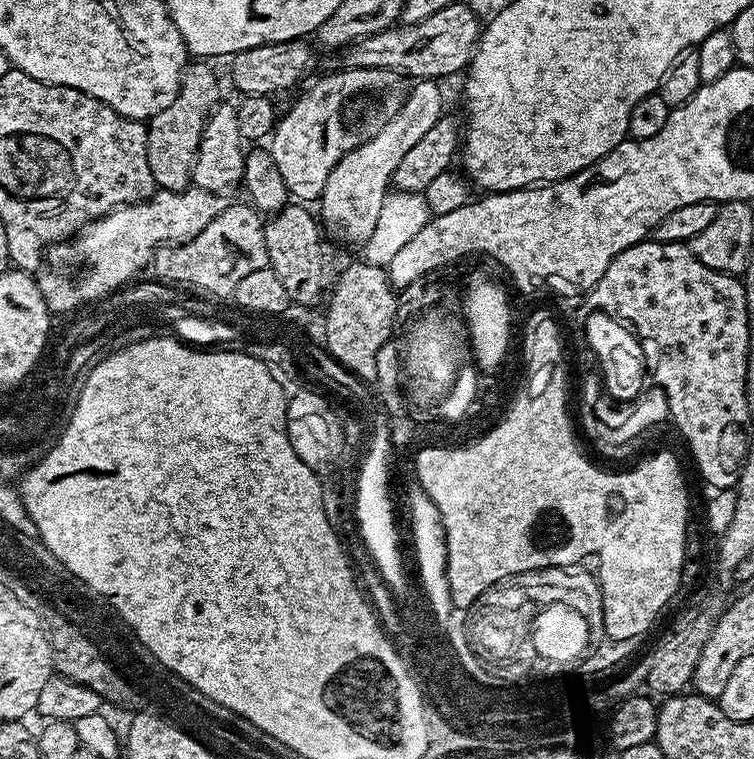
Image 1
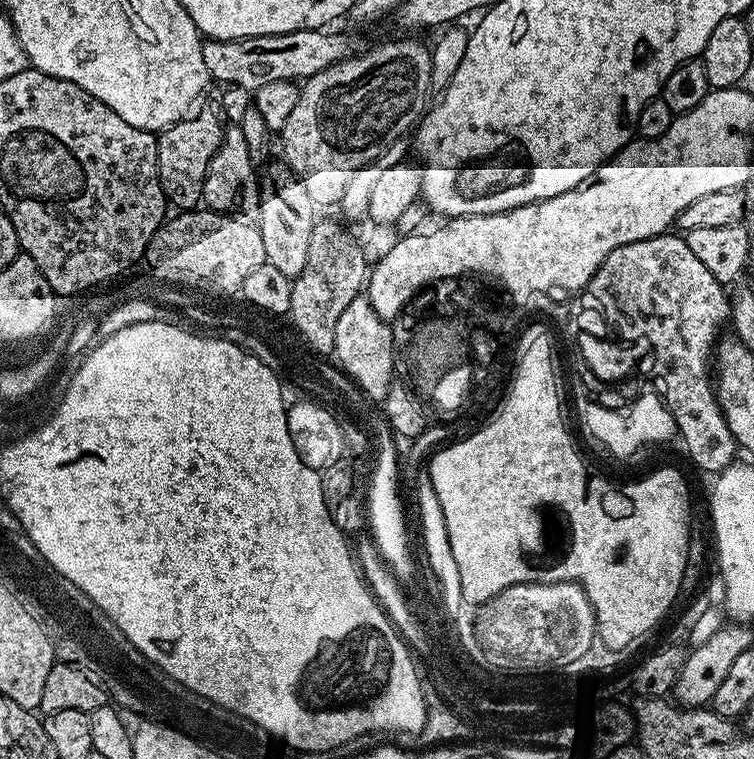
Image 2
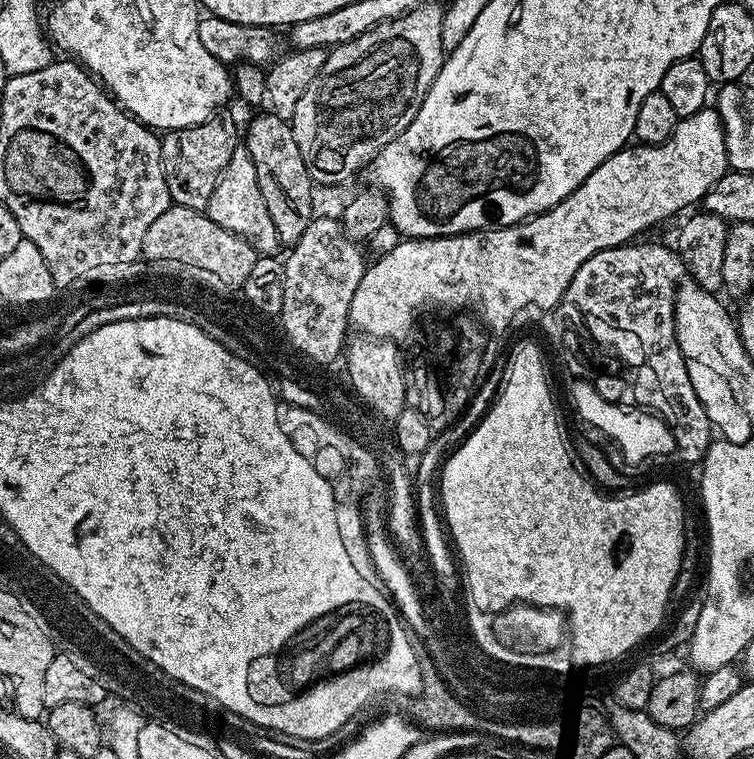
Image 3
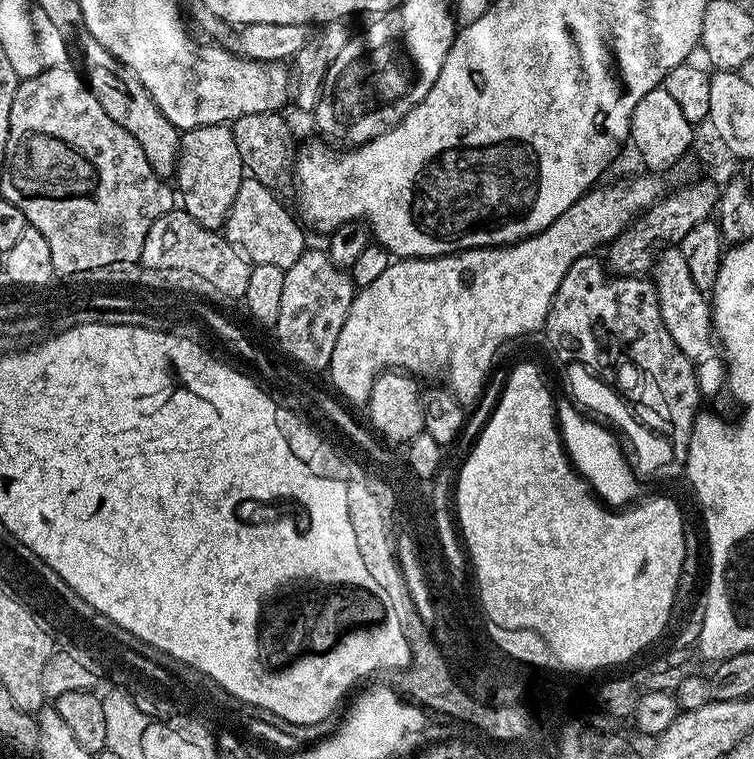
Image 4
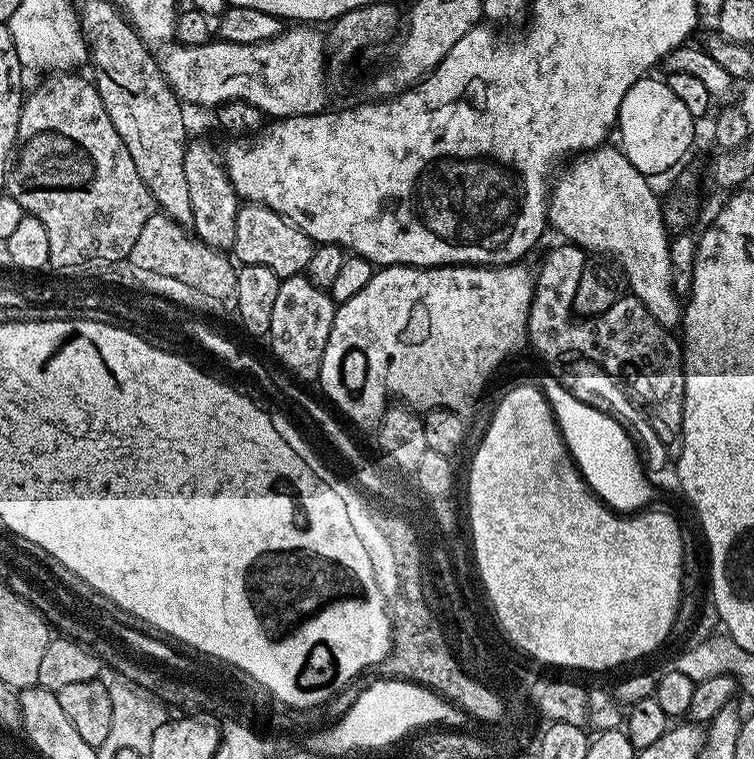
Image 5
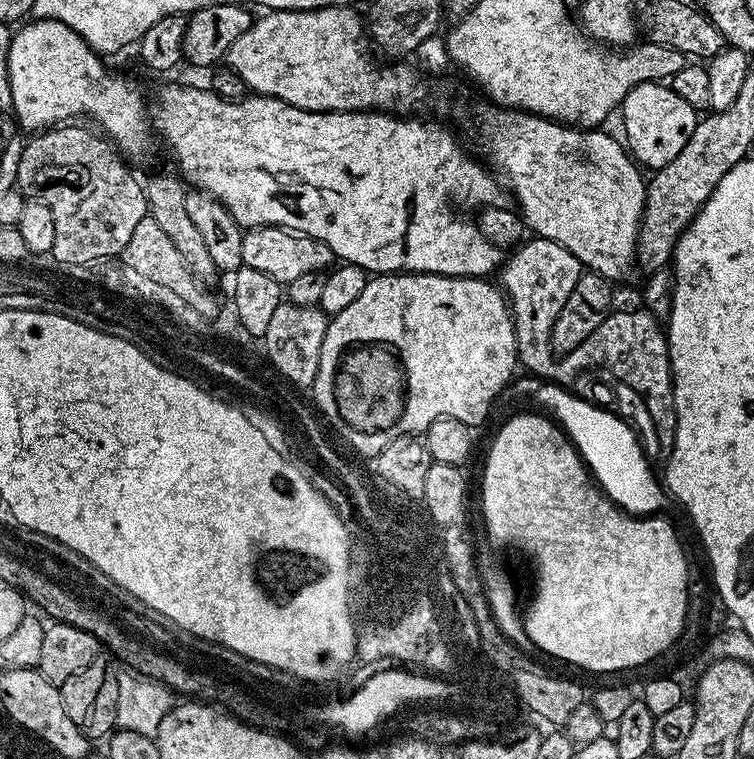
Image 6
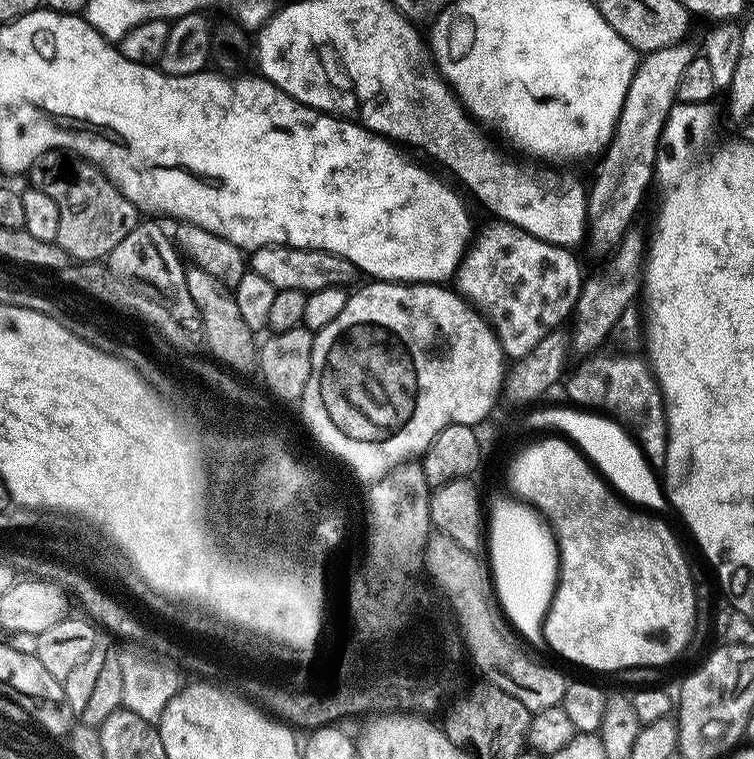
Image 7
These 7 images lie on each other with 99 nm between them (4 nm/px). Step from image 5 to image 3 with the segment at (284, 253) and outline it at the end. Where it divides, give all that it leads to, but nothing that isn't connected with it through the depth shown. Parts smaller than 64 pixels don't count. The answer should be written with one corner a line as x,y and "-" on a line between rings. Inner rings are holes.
237,146
226,170
214,186
214,194
210,194
210,202
206,214
222,230
228,230
240,236
249,246
262,256
275,256
281,251
282,245
278,230
274,230
274,221
270,218
270,210
266,210
266,202
258,190
258,174
255,173
254,160
250,158
248,149

